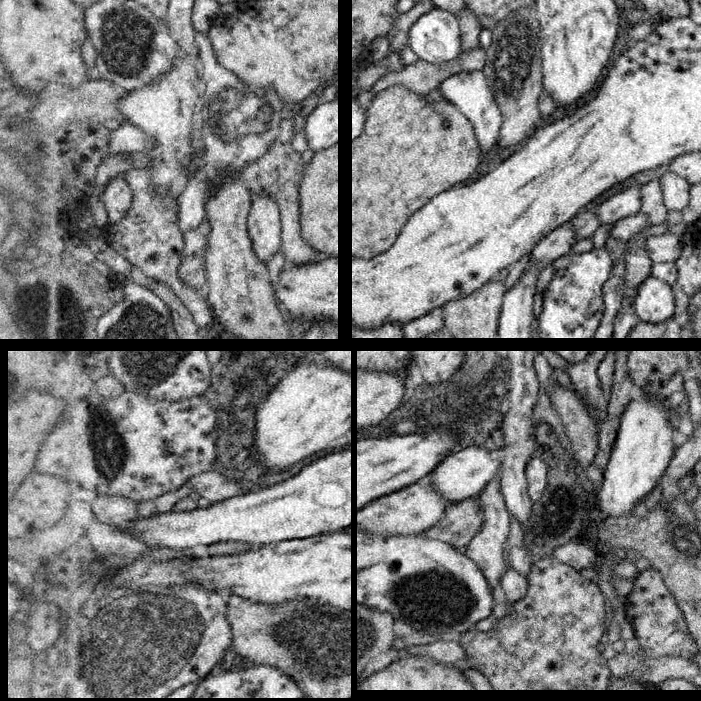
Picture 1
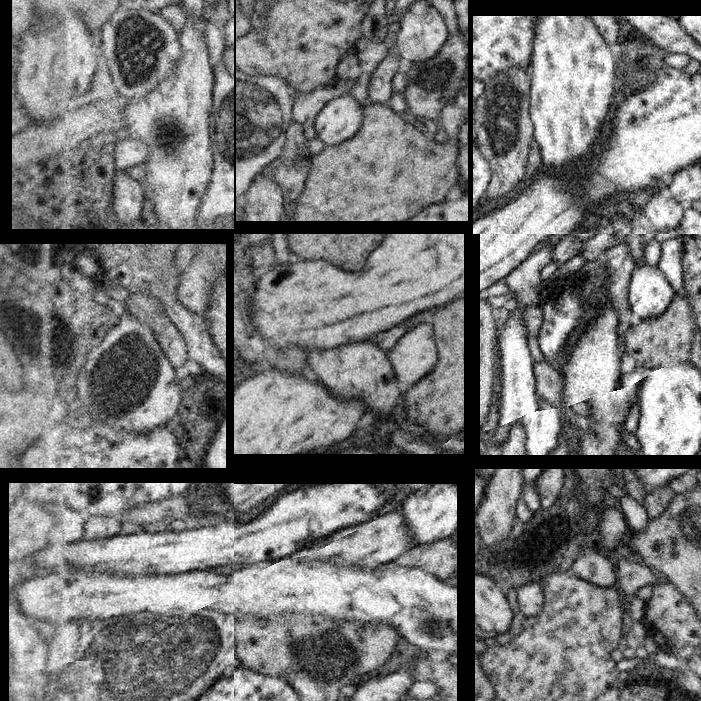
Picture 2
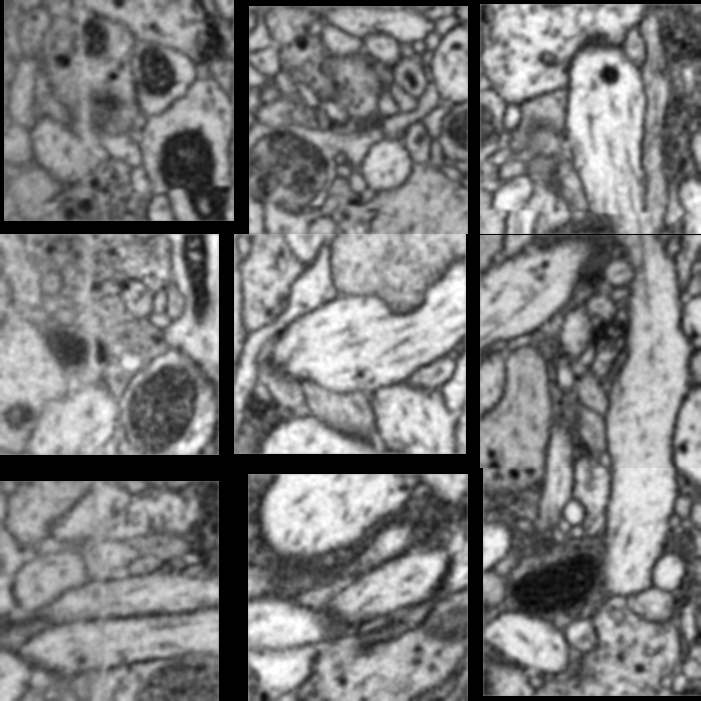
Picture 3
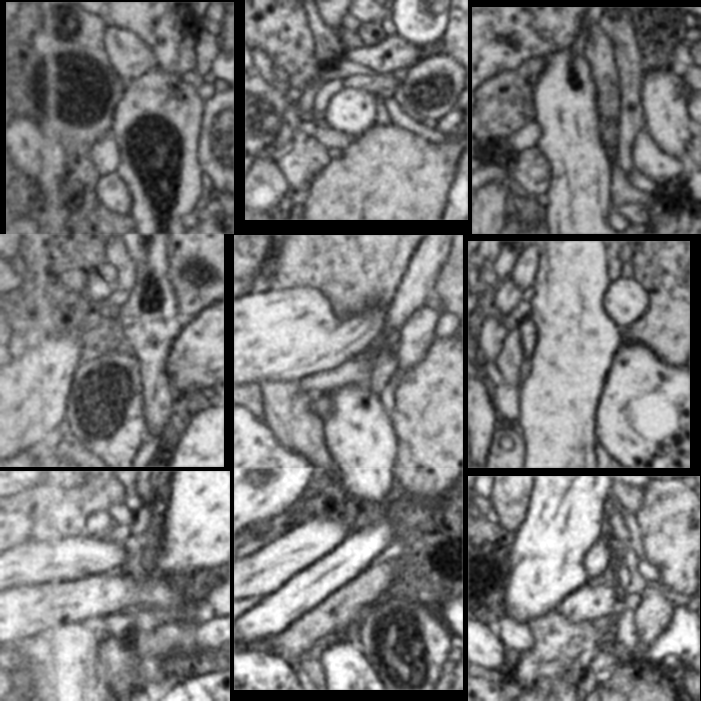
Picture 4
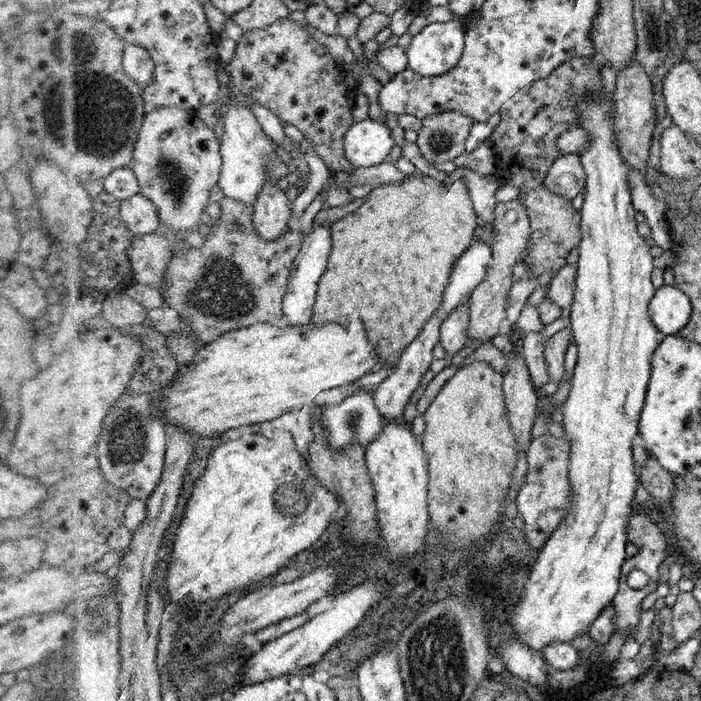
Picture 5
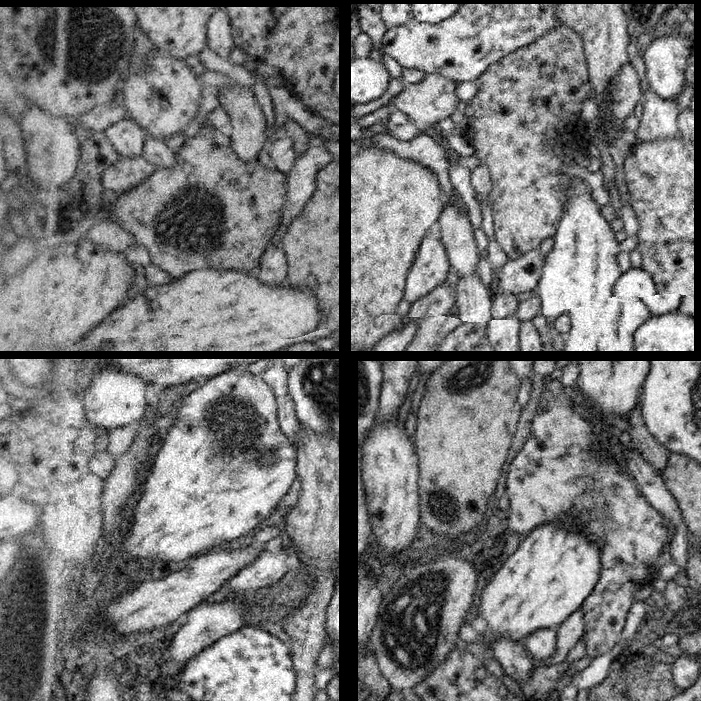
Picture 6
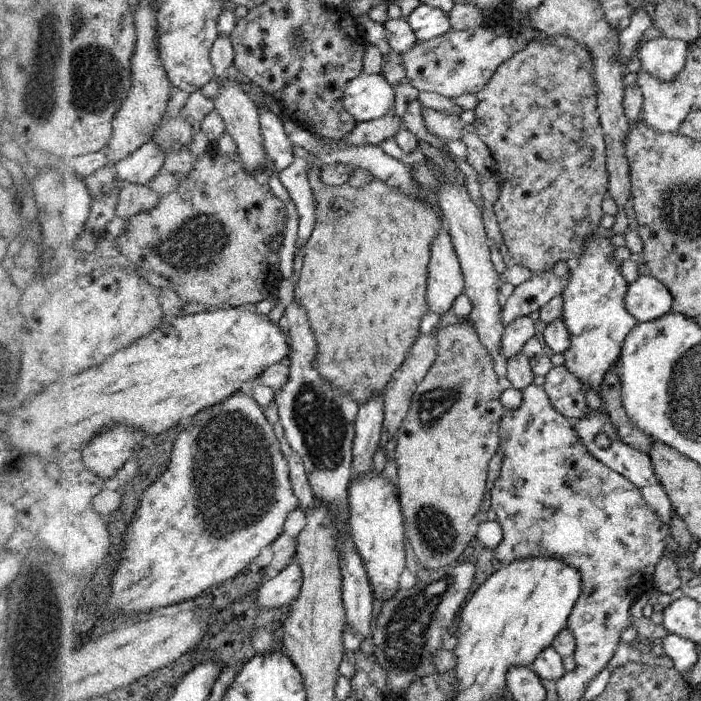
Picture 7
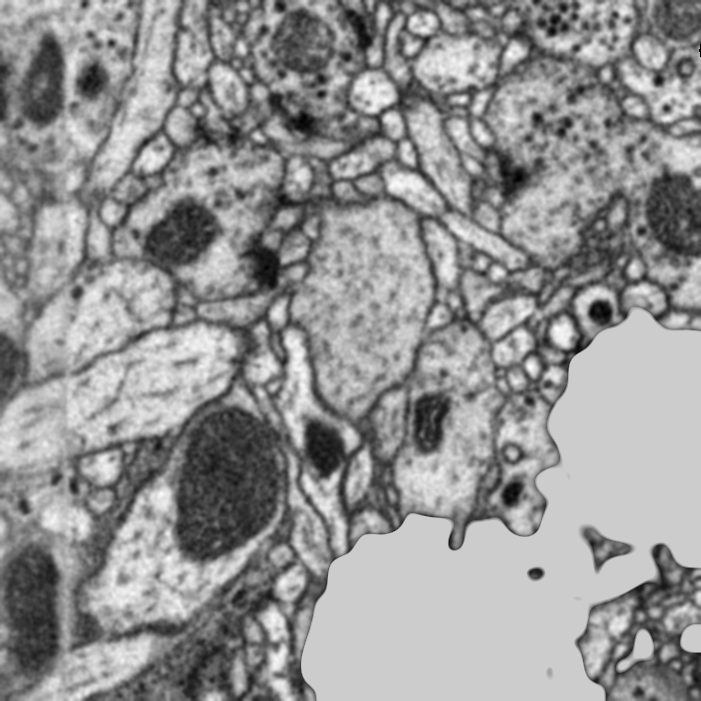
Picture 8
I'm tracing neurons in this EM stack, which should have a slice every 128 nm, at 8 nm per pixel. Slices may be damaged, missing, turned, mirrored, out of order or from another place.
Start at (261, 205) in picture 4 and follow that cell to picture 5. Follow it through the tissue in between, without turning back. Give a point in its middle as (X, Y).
(274, 211)

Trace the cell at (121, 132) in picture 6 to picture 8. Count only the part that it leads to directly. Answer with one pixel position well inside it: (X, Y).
(161, 151)

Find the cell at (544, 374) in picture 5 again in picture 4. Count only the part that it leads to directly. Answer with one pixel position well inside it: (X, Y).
(492, 338)

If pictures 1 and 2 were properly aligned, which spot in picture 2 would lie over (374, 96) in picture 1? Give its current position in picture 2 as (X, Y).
(363, 101)

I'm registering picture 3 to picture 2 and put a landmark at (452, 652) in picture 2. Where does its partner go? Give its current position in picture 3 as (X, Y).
(520, 667)

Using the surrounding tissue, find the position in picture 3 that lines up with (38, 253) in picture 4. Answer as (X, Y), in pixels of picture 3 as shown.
(86, 274)

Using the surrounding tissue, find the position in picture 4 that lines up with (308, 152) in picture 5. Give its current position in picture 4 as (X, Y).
(295, 113)

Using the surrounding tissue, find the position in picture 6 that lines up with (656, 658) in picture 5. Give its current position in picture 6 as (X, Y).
(636, 643)

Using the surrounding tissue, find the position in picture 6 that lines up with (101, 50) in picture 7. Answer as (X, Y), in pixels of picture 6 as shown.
(98, 14)

